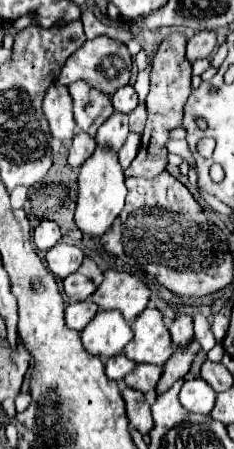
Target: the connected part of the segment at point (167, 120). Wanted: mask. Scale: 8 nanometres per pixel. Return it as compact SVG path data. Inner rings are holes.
M182 33L168 35L152 61L152 73L150 73L150 93L146 97L146 109L148 119L146 127L142 131L142 141L138 147L138 155L130 163L130 167L124 171L126 177L156 177L166 167L166 141L168 131L182 125L182 107L190 95L190 75L192 67L190 61L186 61L186 37Z

